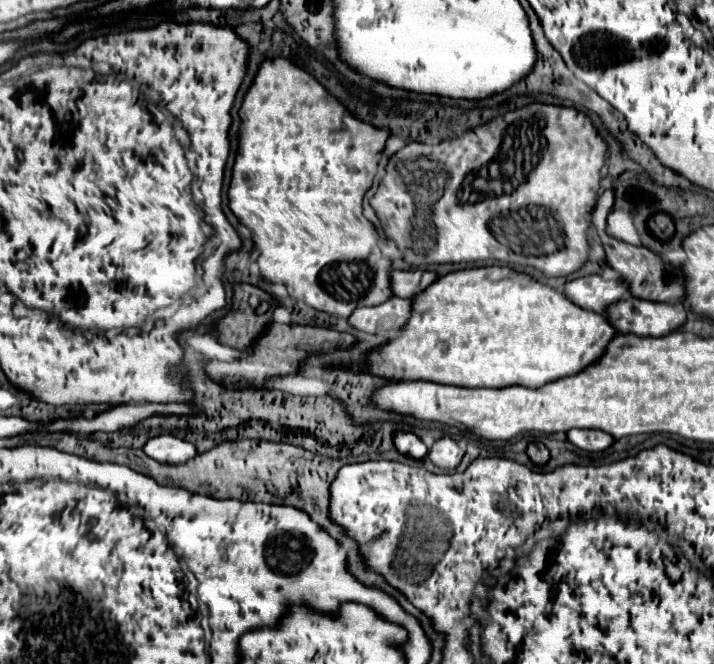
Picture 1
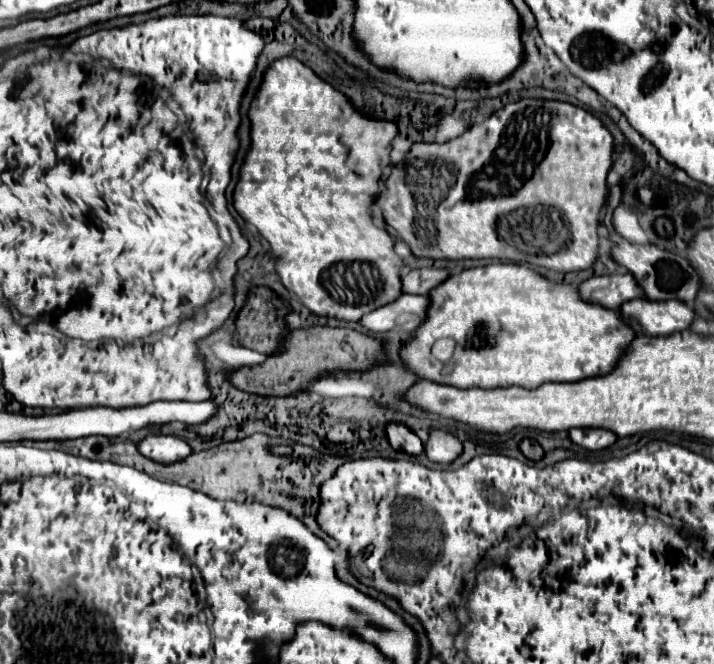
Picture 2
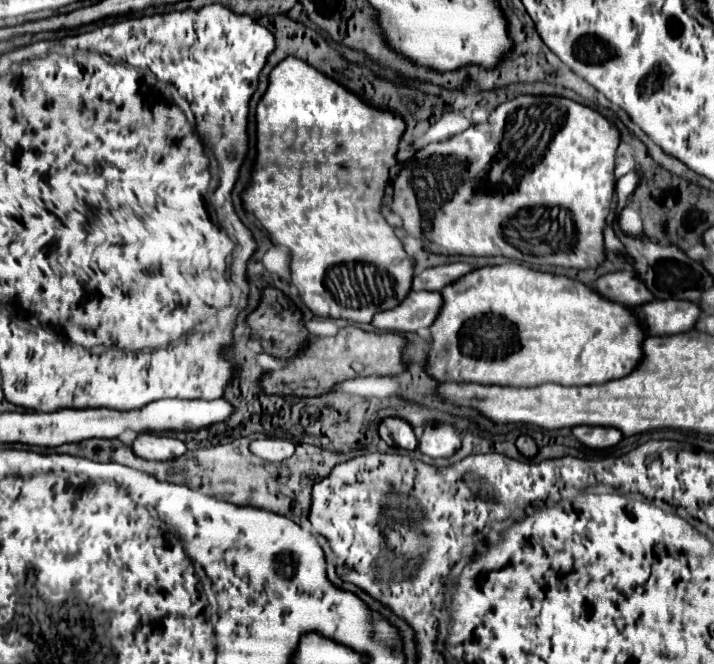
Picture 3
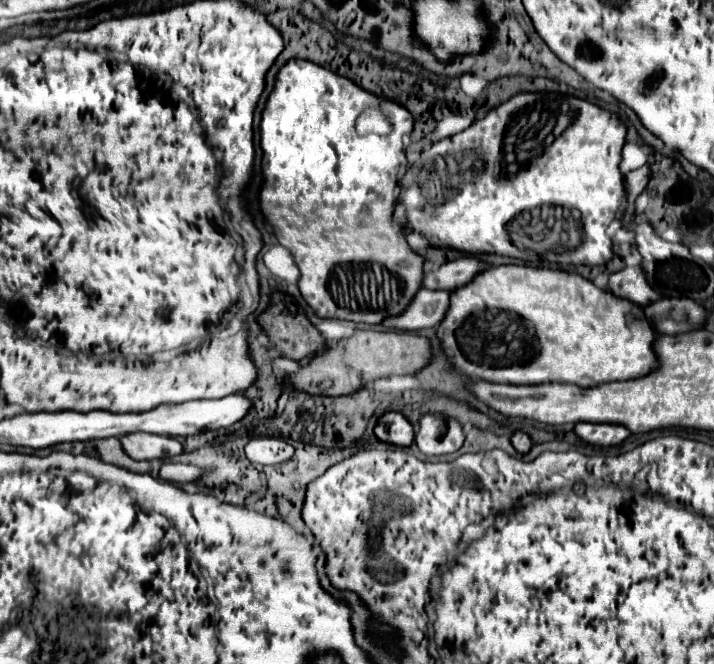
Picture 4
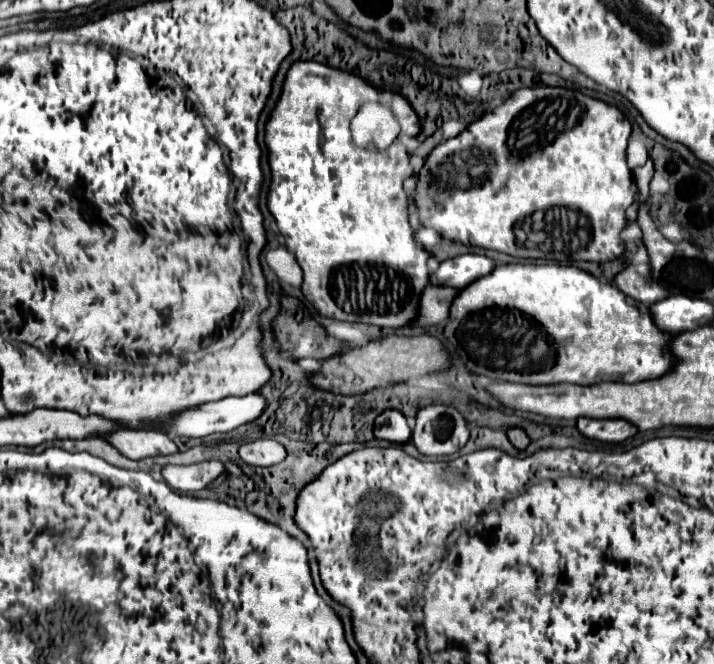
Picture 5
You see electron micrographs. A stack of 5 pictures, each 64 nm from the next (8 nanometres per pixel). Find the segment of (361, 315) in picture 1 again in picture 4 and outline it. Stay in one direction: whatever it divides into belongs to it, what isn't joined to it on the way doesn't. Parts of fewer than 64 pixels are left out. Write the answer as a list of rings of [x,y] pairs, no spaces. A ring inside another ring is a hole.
[[[422,288],[416,294],[416,298],[412,300],[410,310],[404,312],[412,320],[402,320],[402,318],[394,316],[392,320],[384,320],[384,326],[398,328],[398,330],[434,328],[434,326],[438,326],[444,320],[448,306],[450,306],[450,292],[448,290],[428,290],[428,288]]]

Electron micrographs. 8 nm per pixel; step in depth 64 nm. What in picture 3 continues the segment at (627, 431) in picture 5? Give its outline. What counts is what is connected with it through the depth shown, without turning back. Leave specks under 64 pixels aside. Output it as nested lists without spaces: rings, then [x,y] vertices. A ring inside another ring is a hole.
[[[576,426],[572,432],[582,444],[590,448],[610,448],[622,440],[622,432],[608,426]]]

